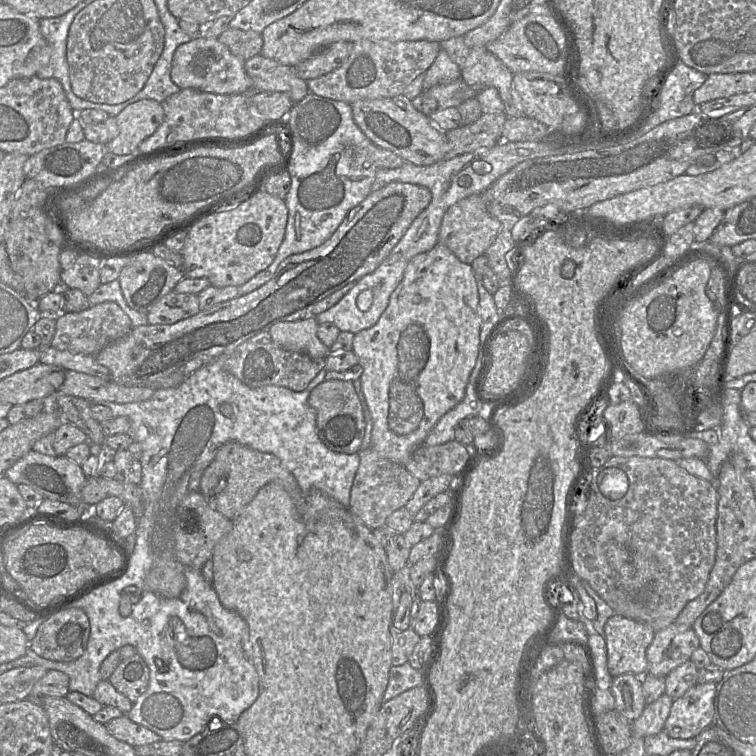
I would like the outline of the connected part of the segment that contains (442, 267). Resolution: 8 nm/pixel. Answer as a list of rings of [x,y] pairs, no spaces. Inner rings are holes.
[[[437,243],[430,251],[418,254],[409,261],[401,282],[391,293],[388,306],[377,323],[368,329],[356,333],[353,338],[353,351],[358,358],[358,363],[363,368],[360,377],[361,388],[373,422],[370,447],[381,457],[400,465],[405,465],[414,450],[424,444],[425,439],[439,419],[463,400],[480,350],[481,324],[477,282],[470,264],[461,262],[448,247],[441,243]]]

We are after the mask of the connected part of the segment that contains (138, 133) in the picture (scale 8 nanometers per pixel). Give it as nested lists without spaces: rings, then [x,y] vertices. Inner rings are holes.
[[[143,99],[127,105],[115,118],[119,133],[105,145],[107,152],[115,155],[135,154],[139,144],[163,122],[164,109],[155,100]]]

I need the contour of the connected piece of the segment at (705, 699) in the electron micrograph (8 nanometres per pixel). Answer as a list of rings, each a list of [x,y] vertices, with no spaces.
[[[697,683],[675,699],[663,731],[671,738],[689,739],[712,726],[715,690],[715,683]]]

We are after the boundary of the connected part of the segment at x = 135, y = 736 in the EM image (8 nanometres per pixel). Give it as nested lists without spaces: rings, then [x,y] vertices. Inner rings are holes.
[[[122,715],[106,724],[109,733],[119,741],[137,748],[159,742],[162,738],[148,728],[132,722],[126,715]]]

